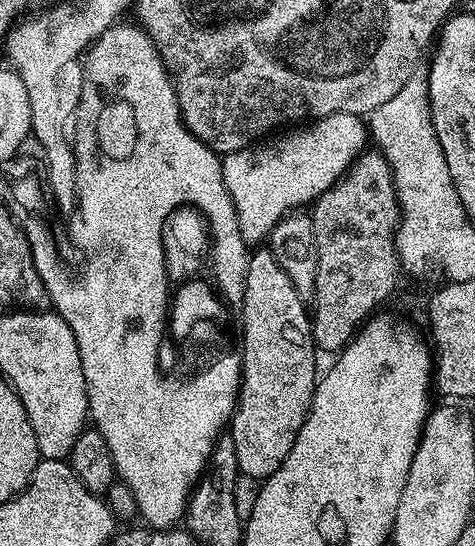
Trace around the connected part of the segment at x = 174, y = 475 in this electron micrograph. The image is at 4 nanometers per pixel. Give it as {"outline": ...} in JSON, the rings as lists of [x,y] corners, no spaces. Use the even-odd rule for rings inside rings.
{"outline":[[[126,20],[118,21],[107,32],[103,32],[103,36],[99,40],[95,40],[93,45],[89,47],[83,59],[85,68],[84,93],[77,104],[75,113],[75,126],[77,124],[77,138],[75,134],[77,171],[81,179],[81,188],[87,188],[87,190],[93,194],[93,196],[87,200],[87,206],[89,206],[89,208],[95,208],[95,214],[105,218],[105,222],[103,222],[103,244],[105,244],[105,252],[103,252],[101,258],[85,258],[80,263],[82,265],[81,271],[79,271],[78,274],[77,271],[70,273],[69,281],[67,281],[65,288],[59,291],[59,296],[61,296],[61,300],[65,302],[65,308],[67,308],[69,312],[77,314],[77,318],[73,318],[73,323],[69,327],[71,328],[71,332],[75,332],[77,343],[79,344],[79,356],[83,364],[83,380],[85,381],[87,396],[89,397],[89,418],[91,419],[92,425],[103,436],[103,440],[107,440],[107,448],[111,448],[113,469],[116,477],[120,479],[120,481],[125,482],[127,486],[131,488],[131,492],[135,492],[135,504],[137,505],[138,515],[140,515],[142,519],[146,518],[146,520],[149,521],[146,523],[148,523],[152,529],[168,530],[176,527],[178,523],[184,519],[185,508],[189,504],[189,495],[202,474],[204,474],[206,466],[209,465],[209,457],[213,455],[214,445],[217,439],[222,437],[224,430],[221,429],[223,429],[224,426],[226,429],[226,427],[230,425],[233,411],[237,408],[237,393],[241,391],[241,305],[243,304],[243,288],[245,287],[245,273],[249,267],[250,251],[247,249],[247,244],[239,232],[237,213],[233,207],[231,196],[225,187],[223,168],[221,167],[222,155],[214,152],[207,144],[203,144],[203,140],[196,138],[193,133],[187,129],[185,121],[181,118],[177,90],[173,87],[173,79],[169,77],[169,69],[167,69],[165,62],[161,59],[161,53],[158,52],[157,45],[149,38],[149,33],[141,29],[140,25],[134,24],[132,21],[130,21],[131,23],[125,21]],[[177,202],[197,202],[197,206],[205,206],[205,210],[209,210],[209,218],[213,218],[213,230],[217,230],[217,272],[189,272],[189,274],[179,276],[179,278],[171,278],[171,276],[169,276],[169,272],[167,272],[167,268],[165,268],[165,258],[163,258],[163,236],[159,234],[159,230],[161,230],[161,218],[165,218],[165,214],[169,214],[169,206],[177,206]]]}

